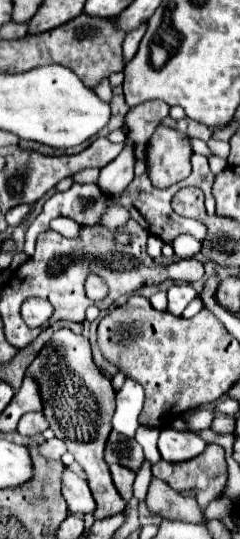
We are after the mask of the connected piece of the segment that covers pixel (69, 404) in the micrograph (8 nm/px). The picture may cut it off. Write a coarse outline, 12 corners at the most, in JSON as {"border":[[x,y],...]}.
{"border":[[56,330],[28,366],[50,428],[120,514],[102,458],[116,394],[90,342]]}

